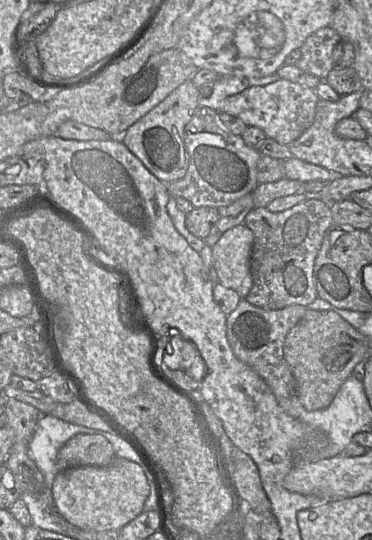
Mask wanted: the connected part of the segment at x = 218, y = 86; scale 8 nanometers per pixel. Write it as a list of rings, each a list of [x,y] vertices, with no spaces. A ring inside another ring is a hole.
[[[277,73],[270,74],[261,78],[247,78],[236,76],[220,76],[214,82],[212,94],[207,98],[200,99],[200,107],[210,107],[214,110],[219,110],[221,101],[229,96],[238,94],[252,86],[264,86],[278,80]]]

